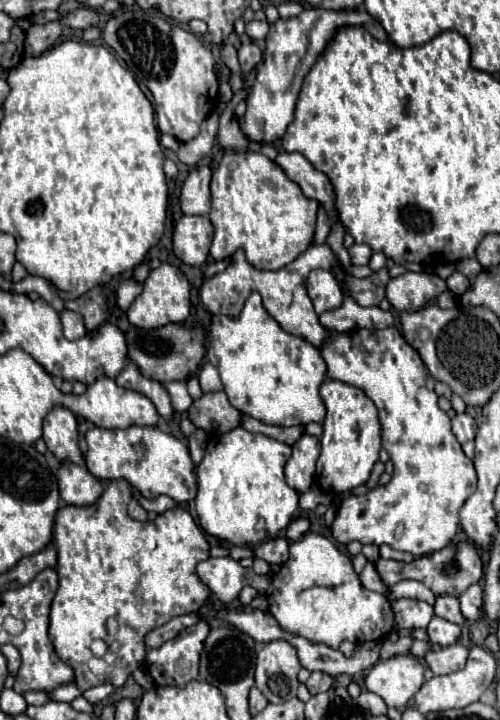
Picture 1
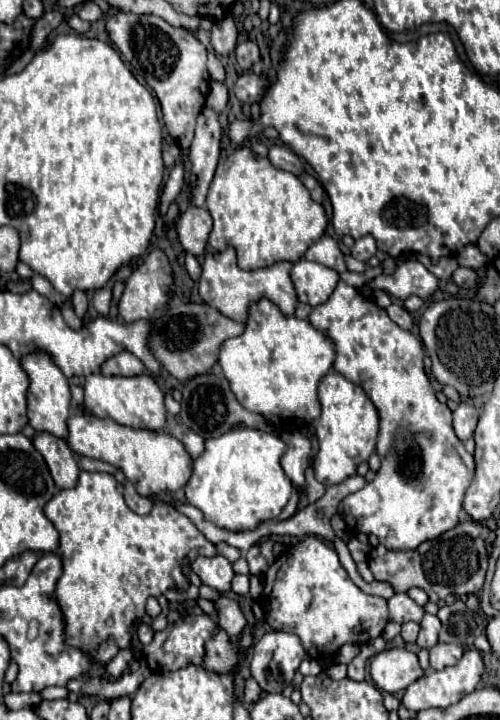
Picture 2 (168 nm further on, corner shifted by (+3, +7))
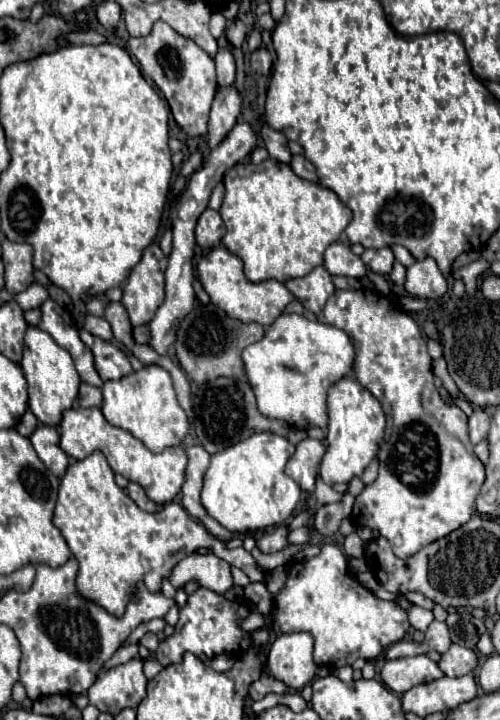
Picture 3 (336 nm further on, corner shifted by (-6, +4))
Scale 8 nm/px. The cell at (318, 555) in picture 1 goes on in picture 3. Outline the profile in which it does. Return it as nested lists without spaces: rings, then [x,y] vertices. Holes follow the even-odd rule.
[[[324,544],[320,554],[288,566],[288,580],[274,602],[274,622],[282,632],[308,632],[314,636],[314,662],[330,668],[352,664],[356,658],[372,660],[406,634],[406,612],[396,602],[376,598],[348,570],[346,554],[336,544]]]

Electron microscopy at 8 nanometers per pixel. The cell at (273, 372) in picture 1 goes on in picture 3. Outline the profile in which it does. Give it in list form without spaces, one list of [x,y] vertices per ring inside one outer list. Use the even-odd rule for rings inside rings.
[[[280,314],[264,332],[264,338],[250,344],[242,352],[244,360],[244,372],[248,378],[248,384],[252,386],[256,394],[256,404],[258,410],[266,418],[276,418],[284,420],[290,426],[298,430],[308,430],[308,428],[322,428],[326,430],[328,424],[328,414],[326,414],[326,392],[328,388],[346,376],[352,368],[354,362],[354,346],[348,338],[348,334],[336,326],[322,324],[318,320],[312,320],[308,316],[298,316],[298,314]]]

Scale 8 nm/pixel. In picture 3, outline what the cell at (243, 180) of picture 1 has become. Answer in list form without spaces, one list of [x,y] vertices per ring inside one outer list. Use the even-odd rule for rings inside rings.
[[[264,160],[260,164],[240,162],[228,174],[224,174],[226,194],[220,206],[220,216],[226,224],[226,234],[222,244],[244,262],[244,274],[250,282],[260,282],[268,278],[276,278],[286,282],[290,278],[298,278],[314,270],[322,264],[322,254],[326,246],[336,242],[342,230],[352,220],[352,212],[338,200],[338,196],[328,190],[320,188],[320,184],[312,184],[304,178],[296,178],[288,164],[276,160]]]

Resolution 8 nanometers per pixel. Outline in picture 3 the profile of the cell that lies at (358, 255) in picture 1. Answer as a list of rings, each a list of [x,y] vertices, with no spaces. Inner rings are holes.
[[[380,248],[380,250],[364,250],[360,256],[362,262],[376,274],[388,274],[394,264],[394,254],[390,248]]]

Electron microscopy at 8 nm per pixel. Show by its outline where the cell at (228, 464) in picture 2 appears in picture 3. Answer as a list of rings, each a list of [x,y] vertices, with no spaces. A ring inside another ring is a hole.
[[[258,432],[246,438],[244,442],[236,442],[224,448],[222,452],[212,454],[210,466],[204,474],[204,488],[202,488],[202,506],[206,508],[206,512],[230,532],[256,532],[288,520],[302,494],[300,486],[290,476],[284,474],[284,466],[290,458],[290,446],[292,444],[286,438],[274,432]]]

